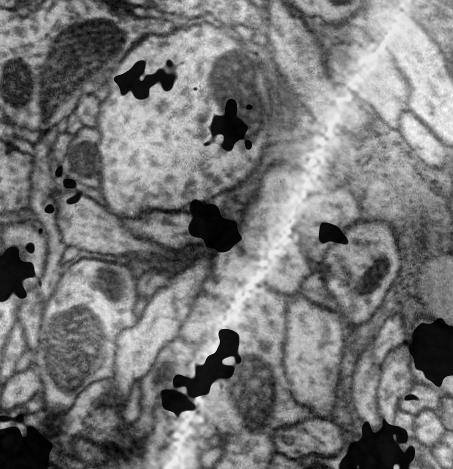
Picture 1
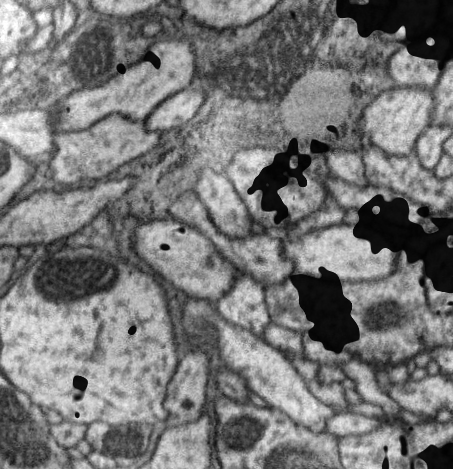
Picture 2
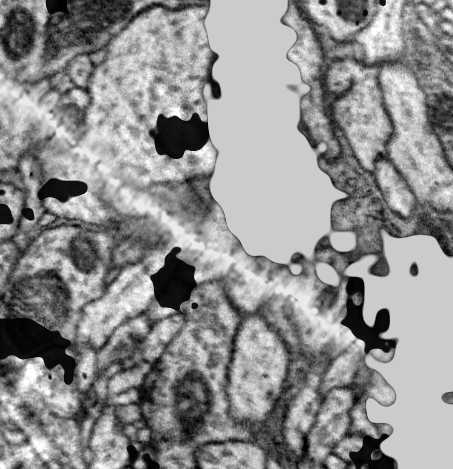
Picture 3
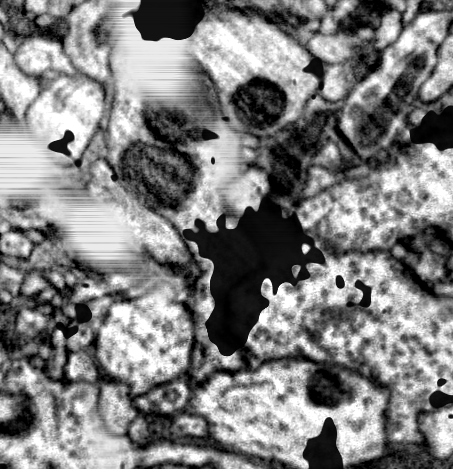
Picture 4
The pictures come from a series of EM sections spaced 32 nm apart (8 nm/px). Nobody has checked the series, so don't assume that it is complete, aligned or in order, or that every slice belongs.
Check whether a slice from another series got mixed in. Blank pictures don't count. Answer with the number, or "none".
4

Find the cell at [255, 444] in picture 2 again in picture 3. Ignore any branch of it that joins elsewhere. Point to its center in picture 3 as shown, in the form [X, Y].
[62, 269]

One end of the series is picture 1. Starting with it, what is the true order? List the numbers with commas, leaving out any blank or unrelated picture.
1, 3, 2

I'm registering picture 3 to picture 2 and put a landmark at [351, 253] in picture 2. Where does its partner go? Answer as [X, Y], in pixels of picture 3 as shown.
[256, 369]

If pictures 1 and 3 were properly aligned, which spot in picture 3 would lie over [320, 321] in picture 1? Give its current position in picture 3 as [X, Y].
[270, 349]

